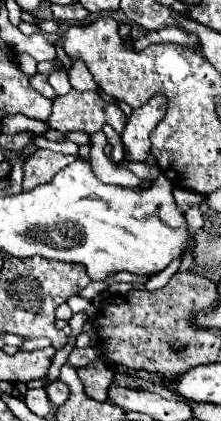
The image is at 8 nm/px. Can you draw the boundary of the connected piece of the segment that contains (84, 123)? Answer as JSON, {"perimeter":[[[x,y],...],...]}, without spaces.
{"perimeter":[[[78,90],[58,96],[52,102],[52,114],[46,120],[46,126],[52,130],[82,130],[86,134],[100,130],[104,124],[110,124],[120,134],[126,126],[126,116],[116,104],[104,102],[98,92]]]}

